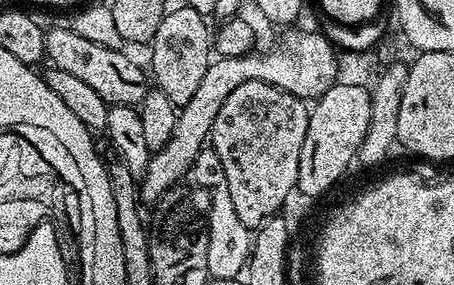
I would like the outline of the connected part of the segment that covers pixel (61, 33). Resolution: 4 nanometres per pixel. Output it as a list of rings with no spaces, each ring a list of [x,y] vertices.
[[[50,28],[45,31],[45,54],[48,63],[59,70],[67,70],[74,78],[79,78],[99,94],[106,104],[140,105],[147,91],[147,76],[129,56],[124,56],[117,48],[108,48],[105,44],[93,40],[92,35],[73,28]]]

